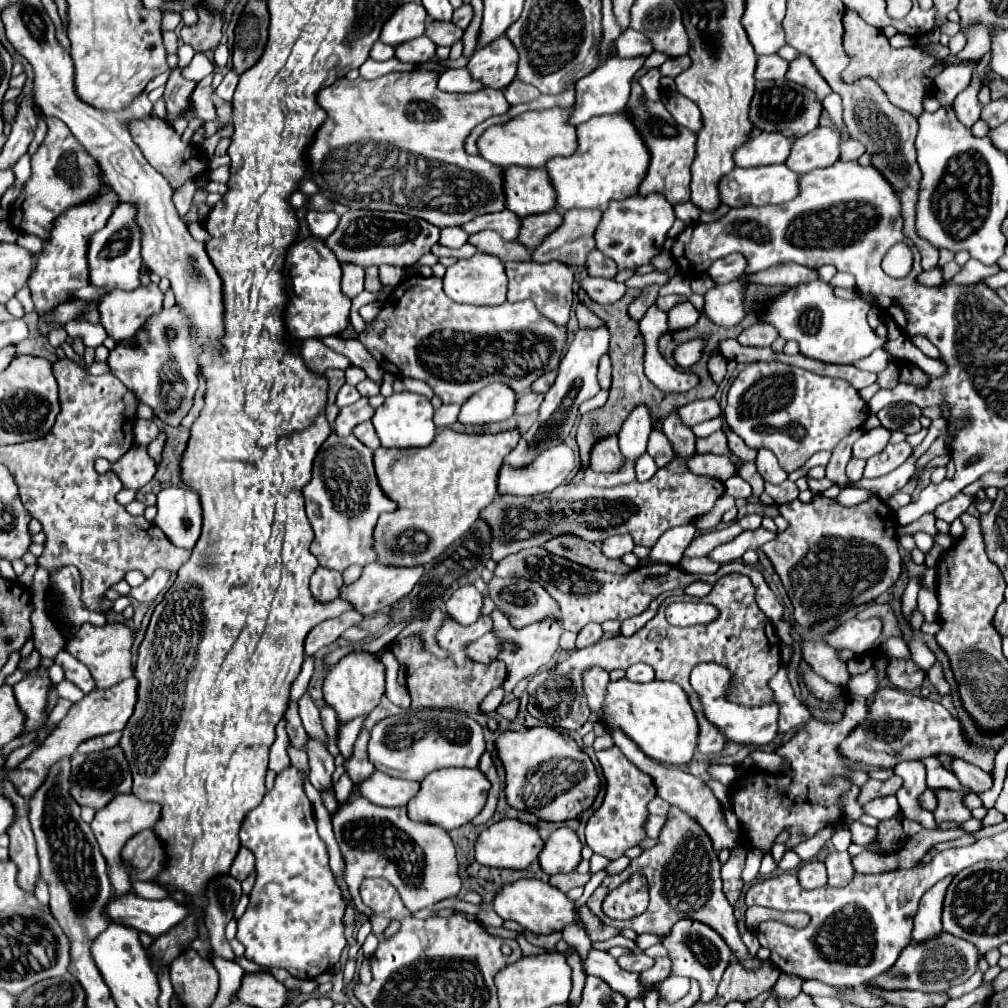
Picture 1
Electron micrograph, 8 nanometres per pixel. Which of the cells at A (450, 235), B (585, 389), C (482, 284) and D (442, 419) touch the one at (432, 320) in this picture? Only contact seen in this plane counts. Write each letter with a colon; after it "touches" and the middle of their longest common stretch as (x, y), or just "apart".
A: apart
B: touches (562, 355)
C: touches (466, 303)
D: touches (452, 403)

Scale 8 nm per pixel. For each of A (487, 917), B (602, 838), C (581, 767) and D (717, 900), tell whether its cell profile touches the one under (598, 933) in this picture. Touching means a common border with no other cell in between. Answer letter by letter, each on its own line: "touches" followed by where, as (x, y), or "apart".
A: apart
B: apart
C: apart
D: touches (599, 918)

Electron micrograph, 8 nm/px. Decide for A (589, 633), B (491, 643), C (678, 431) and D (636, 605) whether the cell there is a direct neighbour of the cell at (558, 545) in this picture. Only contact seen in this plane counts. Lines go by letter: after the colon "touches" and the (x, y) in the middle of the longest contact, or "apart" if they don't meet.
A: apart
B: apart
C: touches (572, 534)
D: touches (583, 564)

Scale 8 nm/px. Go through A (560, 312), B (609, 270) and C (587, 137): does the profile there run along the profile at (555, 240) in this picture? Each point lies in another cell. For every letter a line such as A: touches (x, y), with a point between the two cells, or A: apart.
A: touches (554, 260)
B: touches (587, 257)
C: touches (583, 208)

